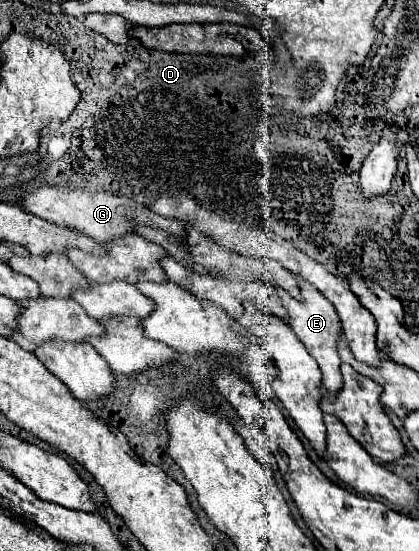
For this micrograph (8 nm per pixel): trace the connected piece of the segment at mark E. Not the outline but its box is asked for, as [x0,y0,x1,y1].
[276,280,342,396]

